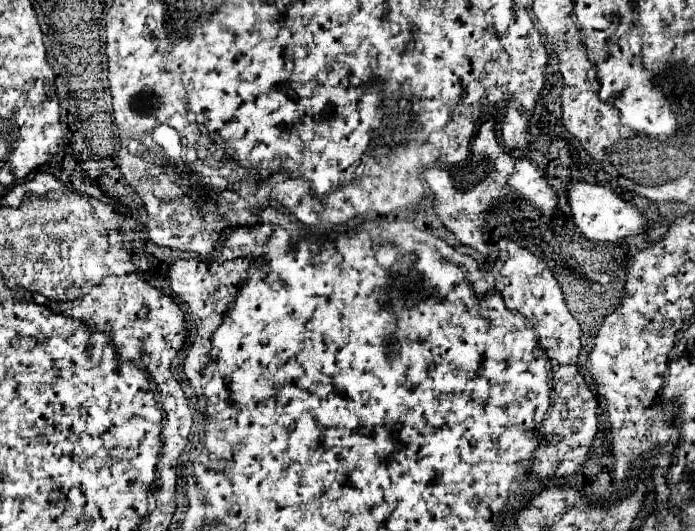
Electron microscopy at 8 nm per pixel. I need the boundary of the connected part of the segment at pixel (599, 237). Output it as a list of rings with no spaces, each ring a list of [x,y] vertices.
[[[574,182],[568,190],[568,202],[572,206],[572,218],[576,230],[582,232],[592,242],[614,242],[618,238],[644,234],[648,230],[648,220],[630,202],[618,198],[610,188],[586,182]]]

